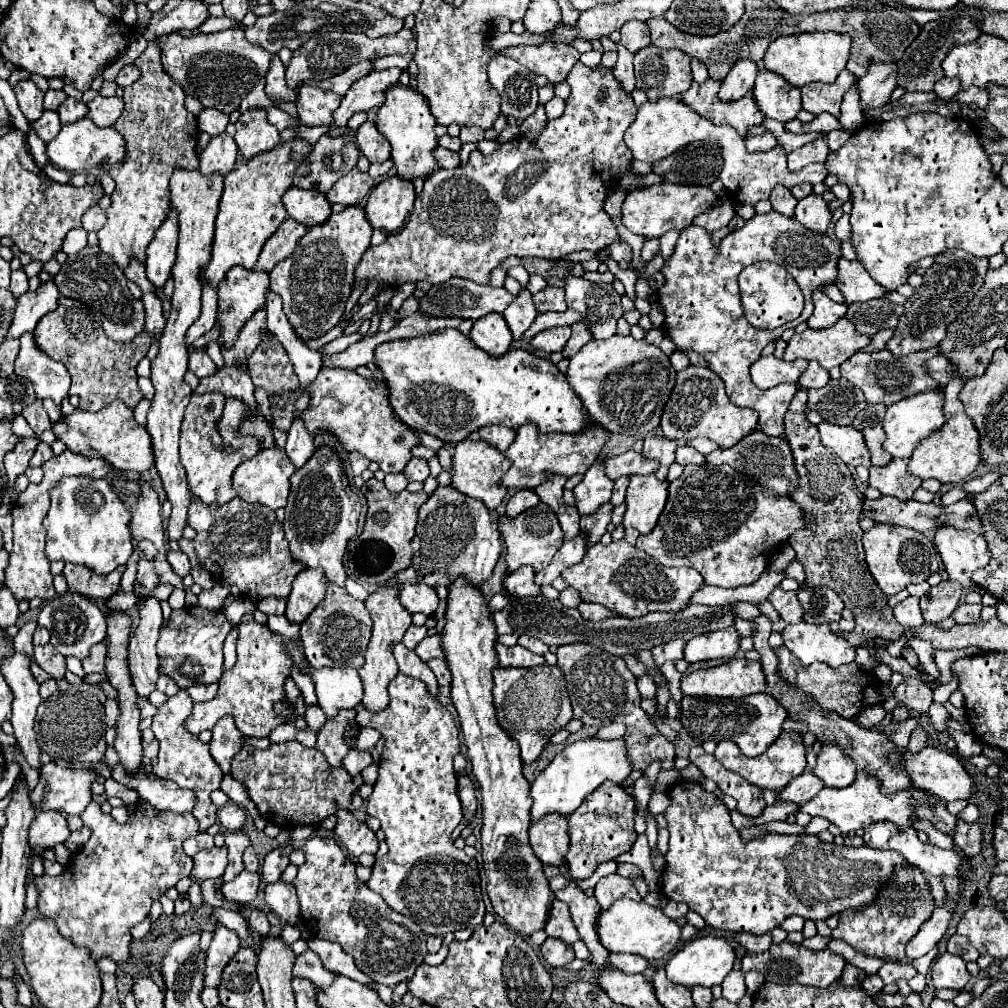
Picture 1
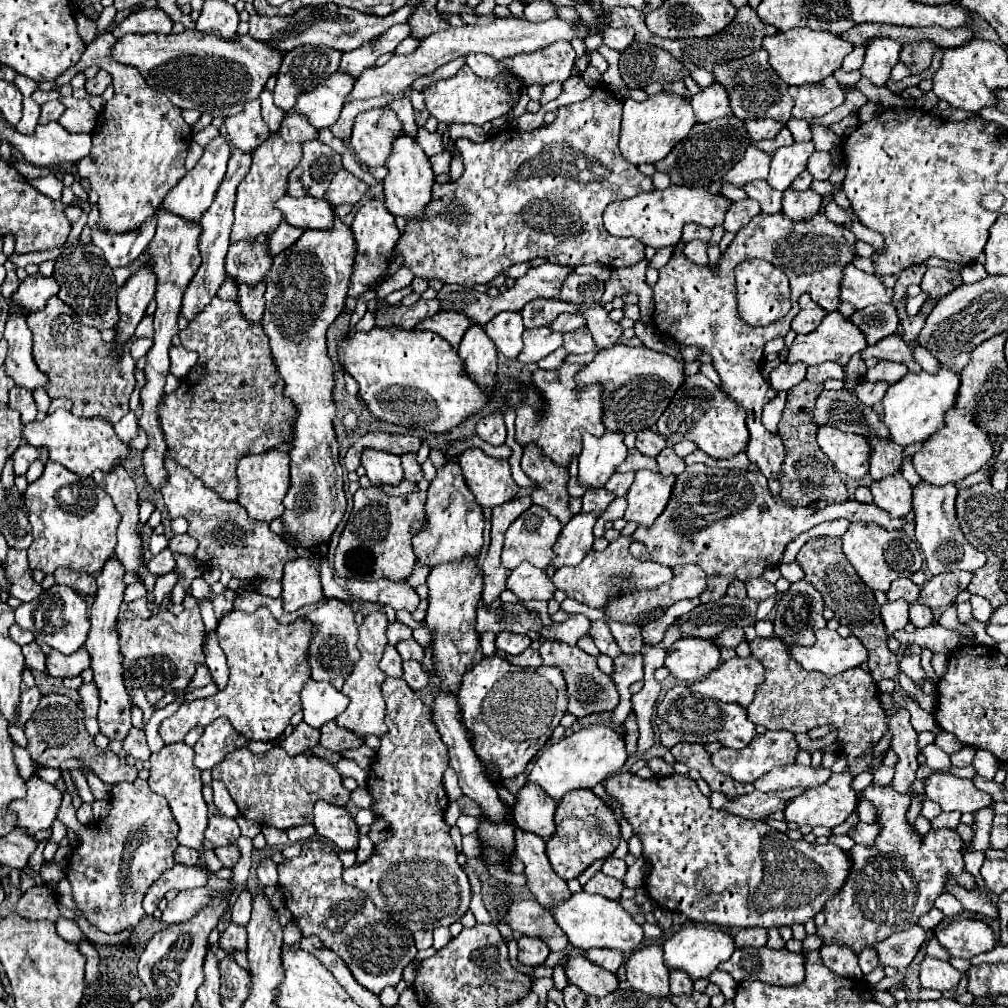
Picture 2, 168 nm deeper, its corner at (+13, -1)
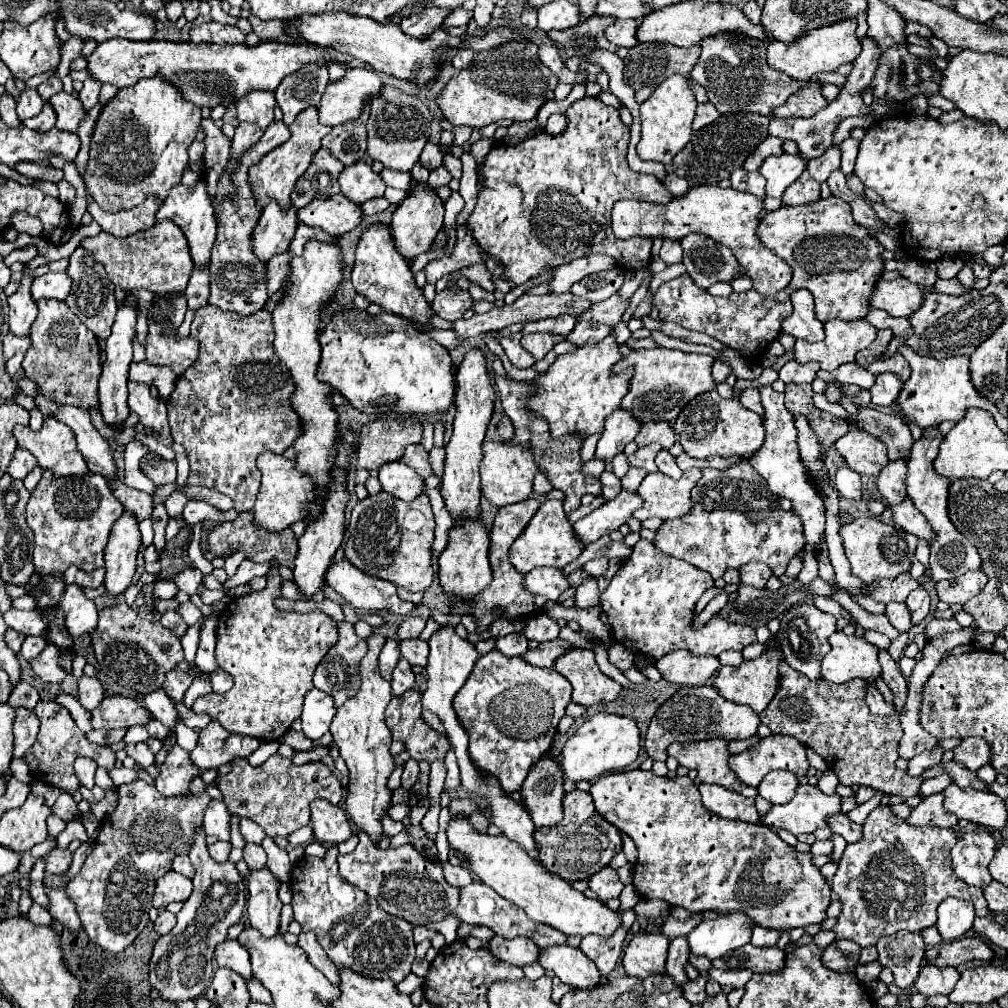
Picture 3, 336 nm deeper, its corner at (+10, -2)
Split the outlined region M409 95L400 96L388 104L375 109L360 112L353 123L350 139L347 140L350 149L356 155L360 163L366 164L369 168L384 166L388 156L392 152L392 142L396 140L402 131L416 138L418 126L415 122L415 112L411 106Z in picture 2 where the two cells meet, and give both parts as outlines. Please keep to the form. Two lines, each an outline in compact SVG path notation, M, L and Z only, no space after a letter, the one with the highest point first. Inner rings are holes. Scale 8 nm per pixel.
M404 95L388 102L388 104L383 105L382 108L393 110L403 125L403 131L409 134L409 136L412 136L412 138L416 138L418 126L416 125L415 112L411 105L411 98L409 98L409 95Z
M377 107L356 116L347 144L360 163L369 168L384 166L392 152L393 140L402 131L403 125L393 110Z

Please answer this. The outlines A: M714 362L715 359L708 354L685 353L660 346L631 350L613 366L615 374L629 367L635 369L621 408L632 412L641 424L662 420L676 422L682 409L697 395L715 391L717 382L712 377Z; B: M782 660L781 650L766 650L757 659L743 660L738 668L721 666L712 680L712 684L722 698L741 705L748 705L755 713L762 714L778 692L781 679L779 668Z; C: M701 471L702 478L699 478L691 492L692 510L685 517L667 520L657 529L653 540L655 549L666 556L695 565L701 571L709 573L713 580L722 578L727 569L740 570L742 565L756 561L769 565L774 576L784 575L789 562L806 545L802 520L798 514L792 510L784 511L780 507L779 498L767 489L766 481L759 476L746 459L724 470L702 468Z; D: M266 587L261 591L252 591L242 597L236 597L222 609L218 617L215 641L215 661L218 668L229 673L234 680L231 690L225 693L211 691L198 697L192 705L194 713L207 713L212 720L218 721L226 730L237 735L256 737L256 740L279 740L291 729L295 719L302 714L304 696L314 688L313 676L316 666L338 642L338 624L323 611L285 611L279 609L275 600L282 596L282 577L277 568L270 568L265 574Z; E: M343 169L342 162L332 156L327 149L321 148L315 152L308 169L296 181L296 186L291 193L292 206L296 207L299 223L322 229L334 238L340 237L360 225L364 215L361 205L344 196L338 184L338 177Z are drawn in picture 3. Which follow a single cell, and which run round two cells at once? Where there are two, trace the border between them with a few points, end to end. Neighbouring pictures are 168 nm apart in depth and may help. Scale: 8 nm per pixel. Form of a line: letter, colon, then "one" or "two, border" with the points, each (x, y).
A: one
B: one
C: one
D: one
E: two, border (341, 192), (337, 192), (329, 198), (312, 200), (297, 210)

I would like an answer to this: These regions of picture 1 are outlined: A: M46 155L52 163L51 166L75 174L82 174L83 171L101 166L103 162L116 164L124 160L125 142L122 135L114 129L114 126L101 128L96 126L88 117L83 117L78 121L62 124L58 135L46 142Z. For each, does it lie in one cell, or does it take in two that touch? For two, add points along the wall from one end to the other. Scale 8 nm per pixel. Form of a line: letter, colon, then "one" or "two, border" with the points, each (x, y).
A: one

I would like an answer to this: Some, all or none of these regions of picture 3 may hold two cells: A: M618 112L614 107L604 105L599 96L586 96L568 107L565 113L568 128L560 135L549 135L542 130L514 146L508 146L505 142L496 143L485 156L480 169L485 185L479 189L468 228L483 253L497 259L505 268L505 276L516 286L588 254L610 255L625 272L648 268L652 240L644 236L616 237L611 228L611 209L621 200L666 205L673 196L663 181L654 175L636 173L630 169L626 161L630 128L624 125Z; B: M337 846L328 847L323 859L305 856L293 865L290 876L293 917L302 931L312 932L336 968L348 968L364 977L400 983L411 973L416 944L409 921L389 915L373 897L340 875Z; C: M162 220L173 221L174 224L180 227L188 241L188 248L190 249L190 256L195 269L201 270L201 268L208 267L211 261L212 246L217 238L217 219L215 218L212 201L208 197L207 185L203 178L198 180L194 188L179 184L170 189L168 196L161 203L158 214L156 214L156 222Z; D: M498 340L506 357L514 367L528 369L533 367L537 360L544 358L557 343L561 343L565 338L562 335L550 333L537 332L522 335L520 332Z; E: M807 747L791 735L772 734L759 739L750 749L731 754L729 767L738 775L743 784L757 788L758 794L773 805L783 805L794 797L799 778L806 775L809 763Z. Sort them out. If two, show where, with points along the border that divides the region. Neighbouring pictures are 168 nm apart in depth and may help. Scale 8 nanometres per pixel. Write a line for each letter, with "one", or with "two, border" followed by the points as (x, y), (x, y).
A: one
B: one
C: one
D: two, border (523, 335), (520, 338), (520, 344), (536, 360)
E: two, border (798, 778), (789, 770), (774, 769), (757, 787)

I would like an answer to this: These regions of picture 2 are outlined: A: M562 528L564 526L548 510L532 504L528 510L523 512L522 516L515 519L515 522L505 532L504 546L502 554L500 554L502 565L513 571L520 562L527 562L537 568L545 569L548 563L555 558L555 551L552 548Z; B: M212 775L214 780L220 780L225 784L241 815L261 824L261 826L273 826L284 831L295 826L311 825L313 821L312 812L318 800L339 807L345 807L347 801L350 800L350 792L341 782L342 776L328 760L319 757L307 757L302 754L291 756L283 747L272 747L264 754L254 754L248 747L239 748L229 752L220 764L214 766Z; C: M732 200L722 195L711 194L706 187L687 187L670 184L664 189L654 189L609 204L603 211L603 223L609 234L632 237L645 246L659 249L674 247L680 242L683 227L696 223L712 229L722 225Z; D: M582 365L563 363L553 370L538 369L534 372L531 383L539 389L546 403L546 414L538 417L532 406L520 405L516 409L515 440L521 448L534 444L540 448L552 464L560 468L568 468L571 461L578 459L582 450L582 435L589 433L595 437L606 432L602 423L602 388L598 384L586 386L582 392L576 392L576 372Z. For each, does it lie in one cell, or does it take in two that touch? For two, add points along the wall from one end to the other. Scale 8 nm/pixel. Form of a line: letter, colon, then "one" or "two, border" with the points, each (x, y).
A: one
B: one
C: one
D: one

